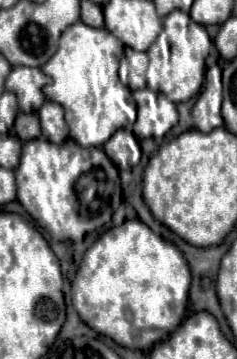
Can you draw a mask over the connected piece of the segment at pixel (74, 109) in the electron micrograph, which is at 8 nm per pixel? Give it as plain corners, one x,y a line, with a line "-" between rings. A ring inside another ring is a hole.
76,22
62,32
56,54
42,66
42,72
50,78
42,92
46,100
58,102
64,108
70,138
82,148
104,146
116,130
136,121
137,106
130,90
122,86
118,78
120,52
122,46
118,38
106,28
92,28
84,22

